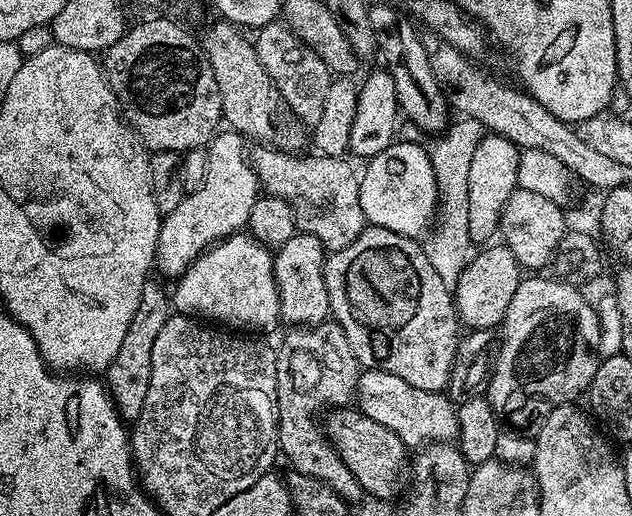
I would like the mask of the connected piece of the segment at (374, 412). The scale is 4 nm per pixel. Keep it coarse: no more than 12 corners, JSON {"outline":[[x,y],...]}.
{"outline":[[361,370],[354,399],[405,448],[459,436],[457,404]]}

